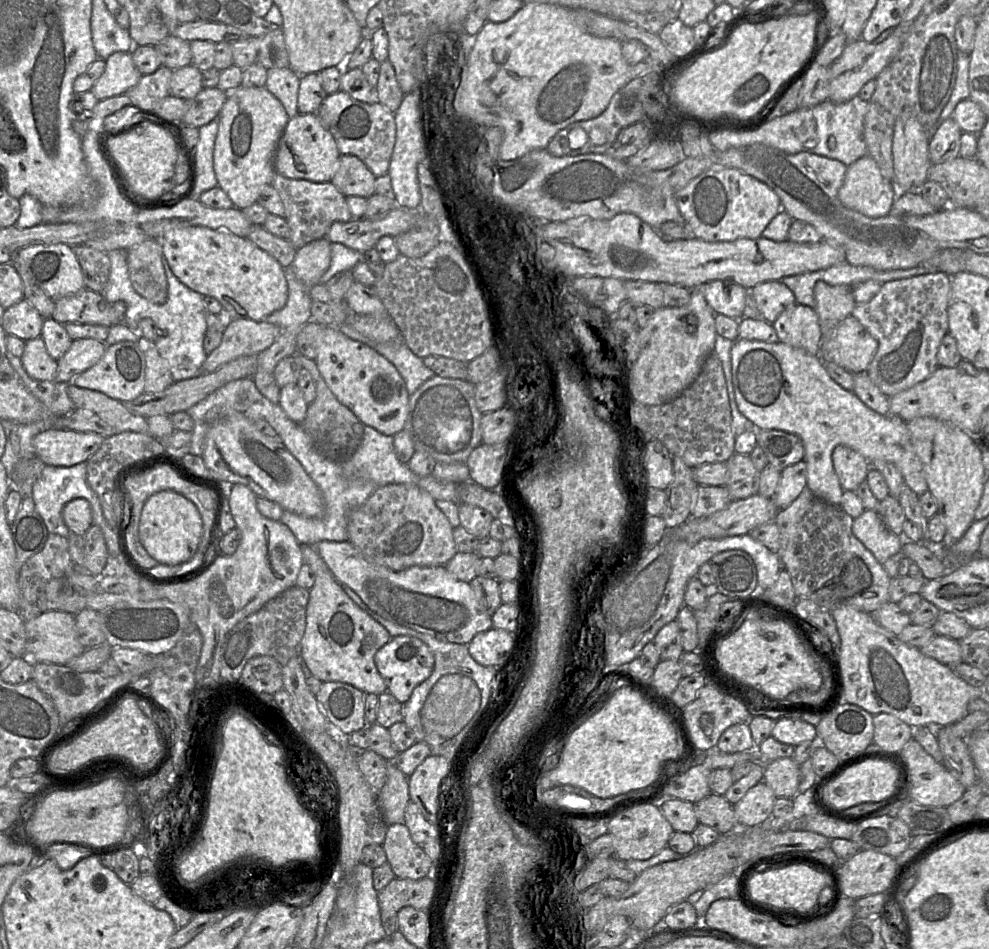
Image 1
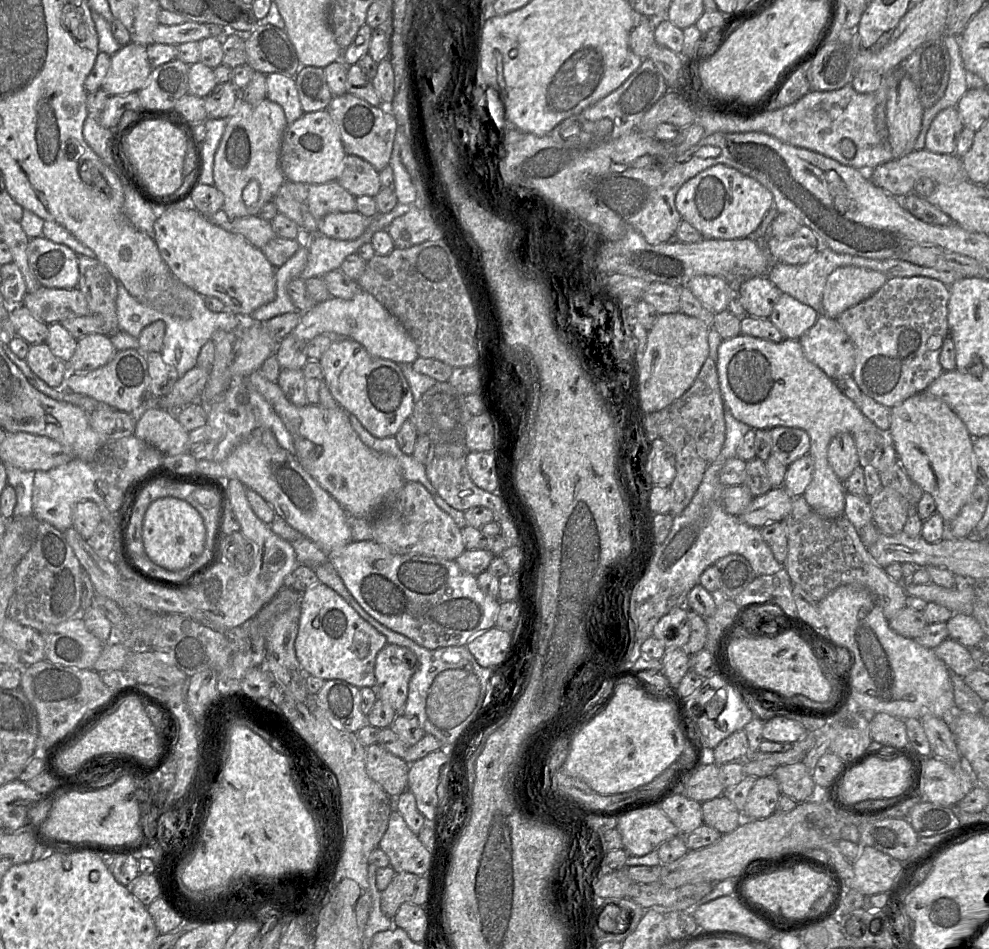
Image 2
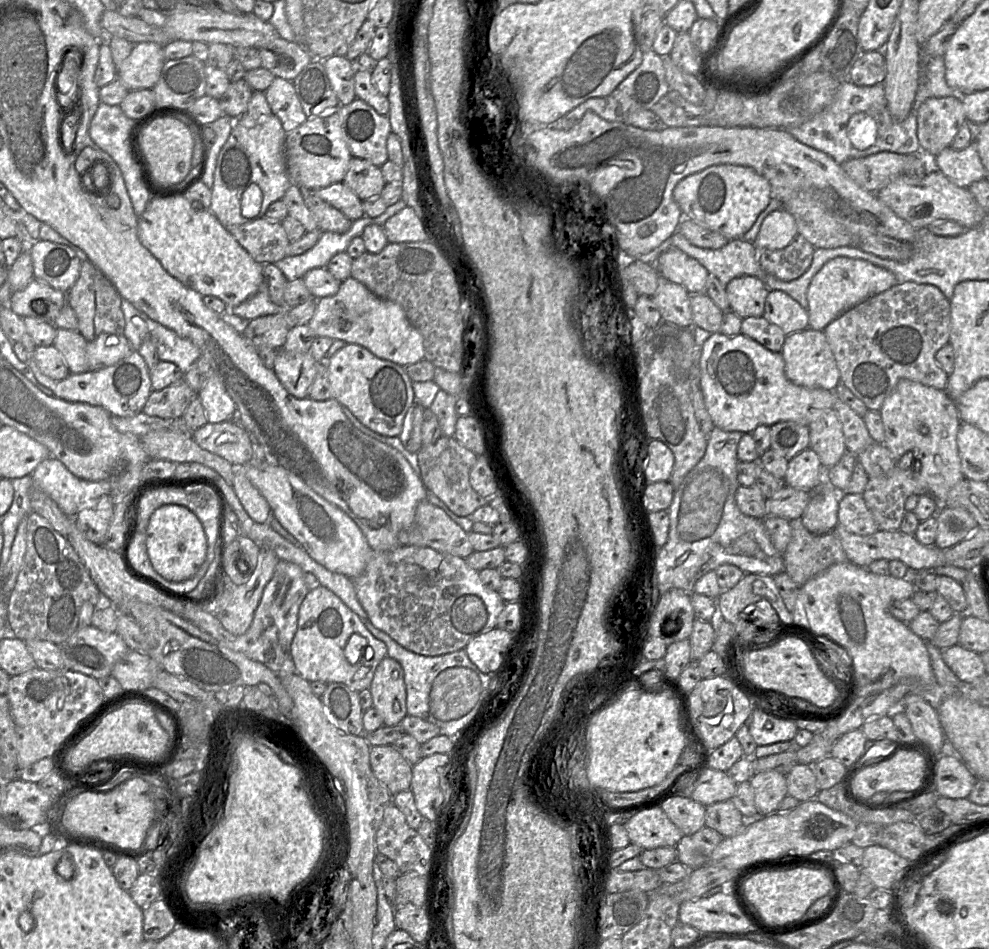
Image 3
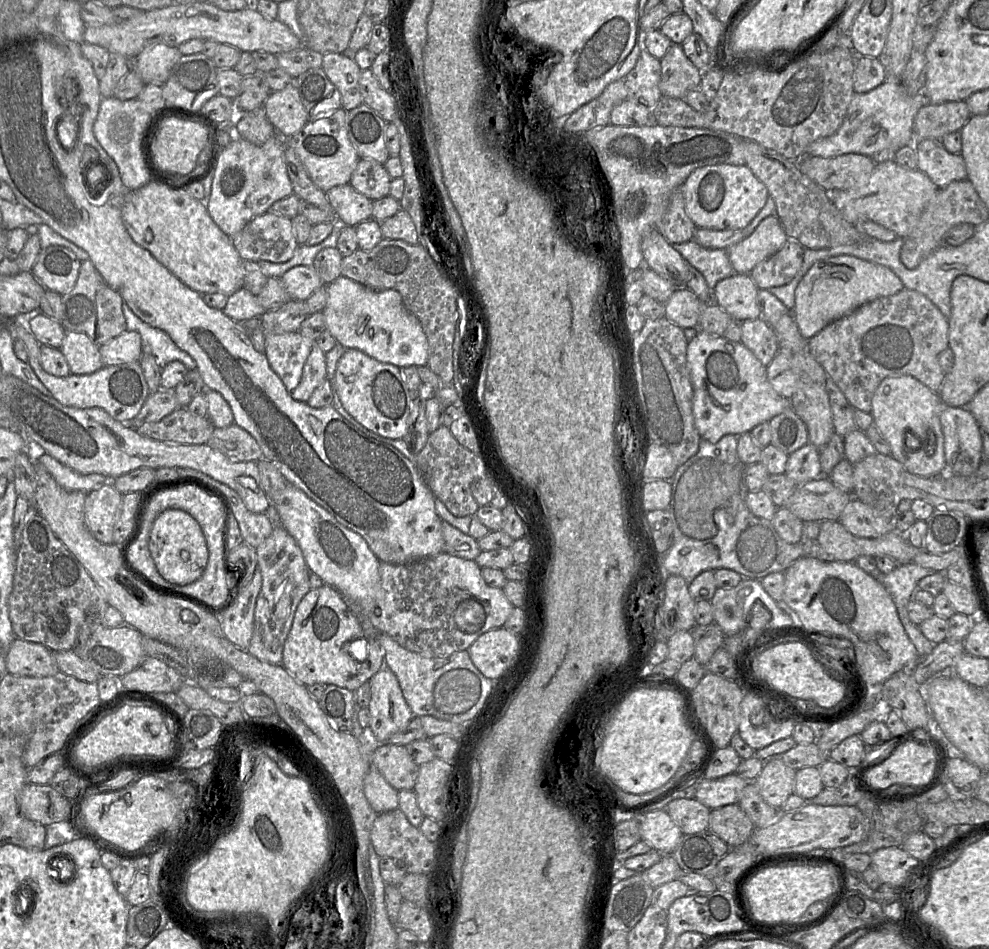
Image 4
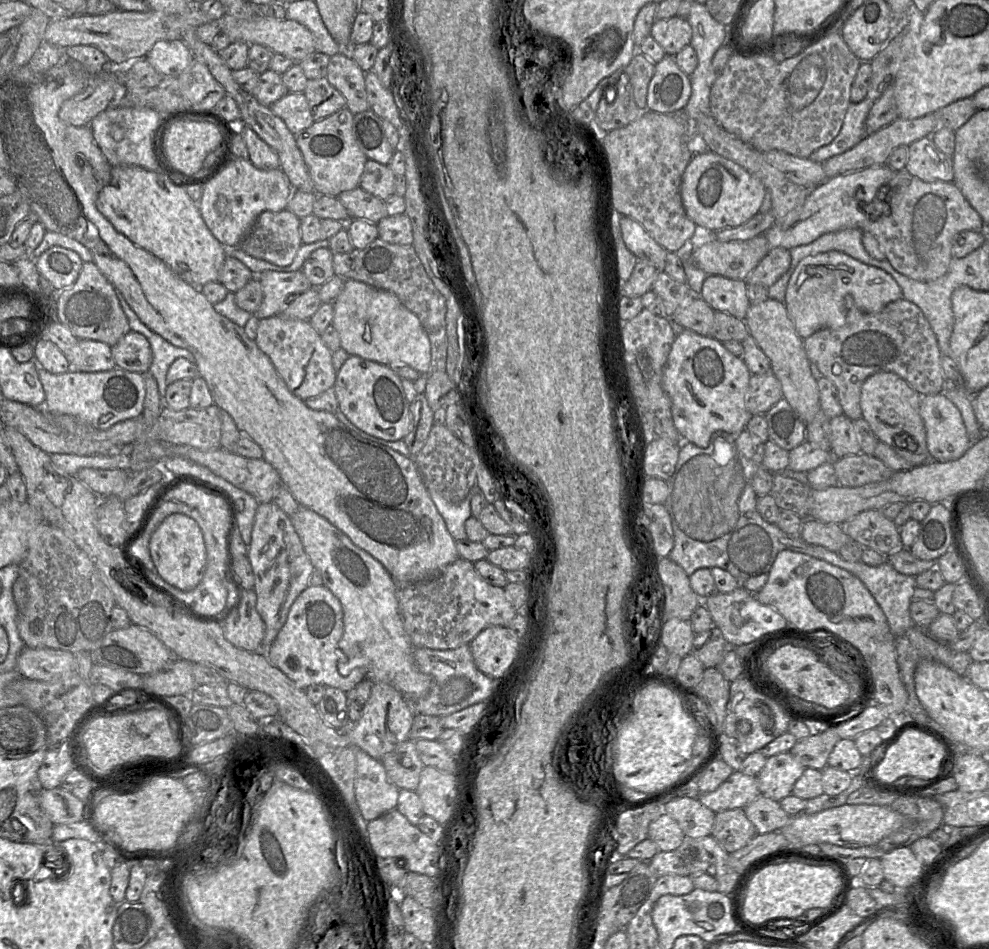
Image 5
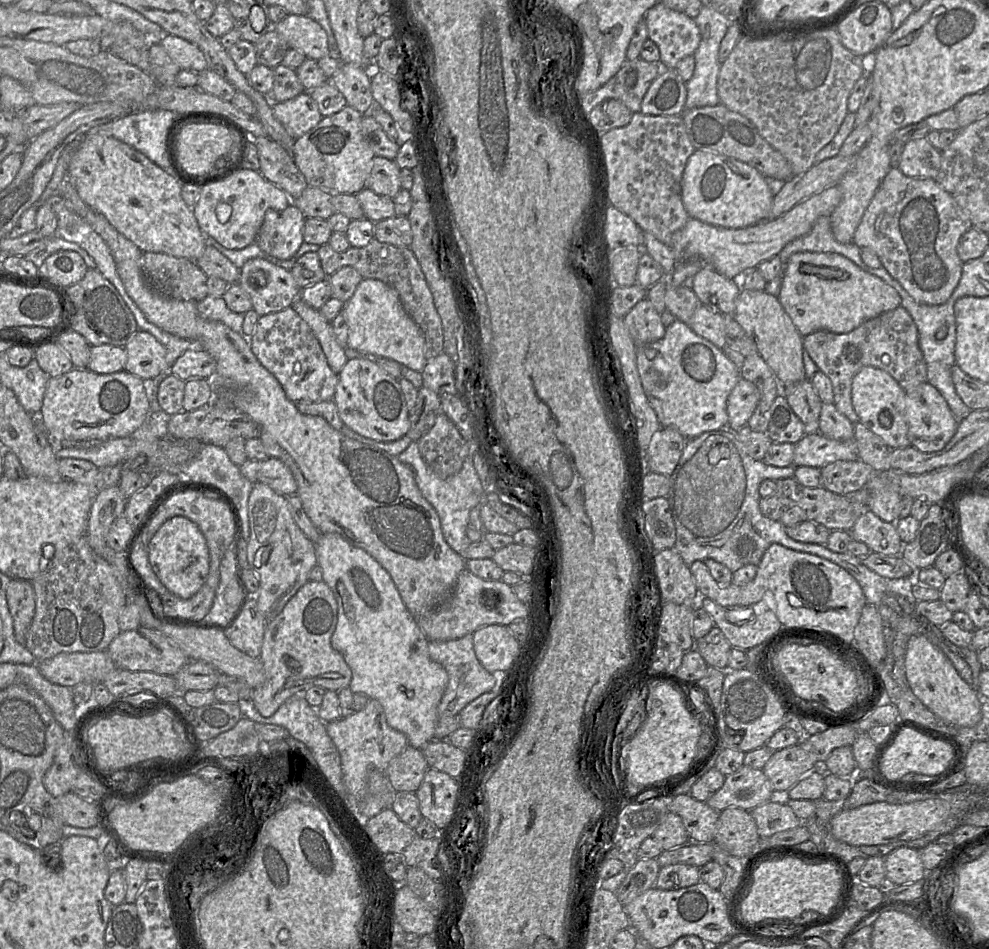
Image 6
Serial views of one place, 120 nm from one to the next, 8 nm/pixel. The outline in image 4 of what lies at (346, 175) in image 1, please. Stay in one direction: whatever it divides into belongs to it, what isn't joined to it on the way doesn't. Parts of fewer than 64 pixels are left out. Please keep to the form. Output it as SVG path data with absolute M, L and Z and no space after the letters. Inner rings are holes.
M360 159L349 183L356 191L375 201L390 194L391 180L384 165Z

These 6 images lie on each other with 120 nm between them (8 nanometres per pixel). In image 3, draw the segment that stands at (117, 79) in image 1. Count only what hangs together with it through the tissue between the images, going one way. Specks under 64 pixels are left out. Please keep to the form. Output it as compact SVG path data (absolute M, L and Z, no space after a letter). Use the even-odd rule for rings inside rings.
M153 42L133 44L130 55L117 69L117 78L129 91L152 89L165 62L163 45Z

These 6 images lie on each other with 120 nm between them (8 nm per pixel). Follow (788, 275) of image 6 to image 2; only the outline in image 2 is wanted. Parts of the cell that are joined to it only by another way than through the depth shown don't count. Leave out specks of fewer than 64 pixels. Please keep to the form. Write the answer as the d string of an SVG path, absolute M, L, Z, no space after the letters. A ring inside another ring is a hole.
M843 266L835 269L827 278L822 299L822 313L837 318L846 309L855 306L877 292L888 280L881 272L856 266Z

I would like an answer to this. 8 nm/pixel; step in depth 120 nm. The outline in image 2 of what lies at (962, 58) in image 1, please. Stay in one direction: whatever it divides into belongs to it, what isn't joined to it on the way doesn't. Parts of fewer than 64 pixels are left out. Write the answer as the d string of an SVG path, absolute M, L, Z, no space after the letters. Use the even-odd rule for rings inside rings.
M946 33L943 38L950 56L949 81L943 97L923 111L921 130L914 144L916 151L925 149L925 137L935 116L943 109L955 107L970 88L970 74L963 65L958 36Z

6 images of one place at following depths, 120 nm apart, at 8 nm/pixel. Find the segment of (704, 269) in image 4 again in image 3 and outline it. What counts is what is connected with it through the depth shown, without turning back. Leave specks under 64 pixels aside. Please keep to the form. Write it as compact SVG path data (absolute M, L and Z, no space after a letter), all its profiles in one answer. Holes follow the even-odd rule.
M676 231L659 247L652 250L657 256L669 247L676 247L696 259L706 270L713 274L723 285L741 276L754 276L764 282L767 273L759 262L759 251L753 243L734 239L719 249L705 249L691 244Z

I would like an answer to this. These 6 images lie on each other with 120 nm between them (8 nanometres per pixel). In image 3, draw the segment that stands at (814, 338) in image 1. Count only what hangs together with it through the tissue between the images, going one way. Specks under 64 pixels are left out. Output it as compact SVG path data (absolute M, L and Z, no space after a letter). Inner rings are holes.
M779 290L769 291L762 316L778 326L786 336L809 327L807 309L787 293Z

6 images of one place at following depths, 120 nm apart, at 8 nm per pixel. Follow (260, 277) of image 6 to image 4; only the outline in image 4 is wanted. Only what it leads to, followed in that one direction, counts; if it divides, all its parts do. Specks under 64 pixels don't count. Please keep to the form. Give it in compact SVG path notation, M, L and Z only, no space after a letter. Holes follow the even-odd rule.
M312 265L293 267L281 276L280 281L292 300L301 301L324 285Z

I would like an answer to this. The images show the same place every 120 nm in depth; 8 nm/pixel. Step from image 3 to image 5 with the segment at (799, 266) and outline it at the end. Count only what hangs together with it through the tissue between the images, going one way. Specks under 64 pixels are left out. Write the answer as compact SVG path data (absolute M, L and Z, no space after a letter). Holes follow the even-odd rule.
M781 247L770 249L768 254L746 278L746 282L747 284L760 284L769 288L787 272L790 264L790 250Z

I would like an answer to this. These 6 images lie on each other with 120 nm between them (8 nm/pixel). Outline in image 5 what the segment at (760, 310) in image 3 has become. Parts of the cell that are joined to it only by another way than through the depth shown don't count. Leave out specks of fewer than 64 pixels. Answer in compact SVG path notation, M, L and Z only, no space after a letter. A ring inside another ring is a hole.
M719 275L707 276L700 297L716 312L725 312L744 320L751 302L746 280L735 280Z

